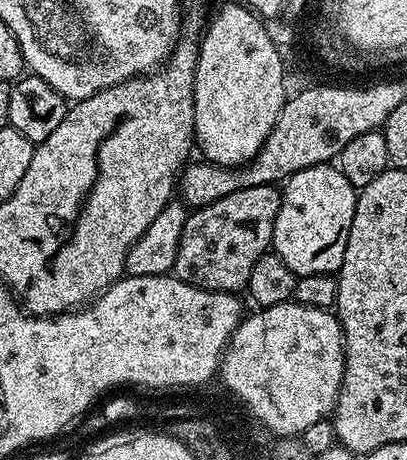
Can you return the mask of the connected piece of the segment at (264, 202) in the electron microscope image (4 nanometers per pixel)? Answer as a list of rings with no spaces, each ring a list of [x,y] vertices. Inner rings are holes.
[[[276,185],[243,188],[215,200],[215,204],[198,206],[186,217],[179,252],[175,252],[172,277],[195,288],[211,292],[237,294],[249,284],[255,260],[272,247],[275,216],[281,203],[281,190]]]

